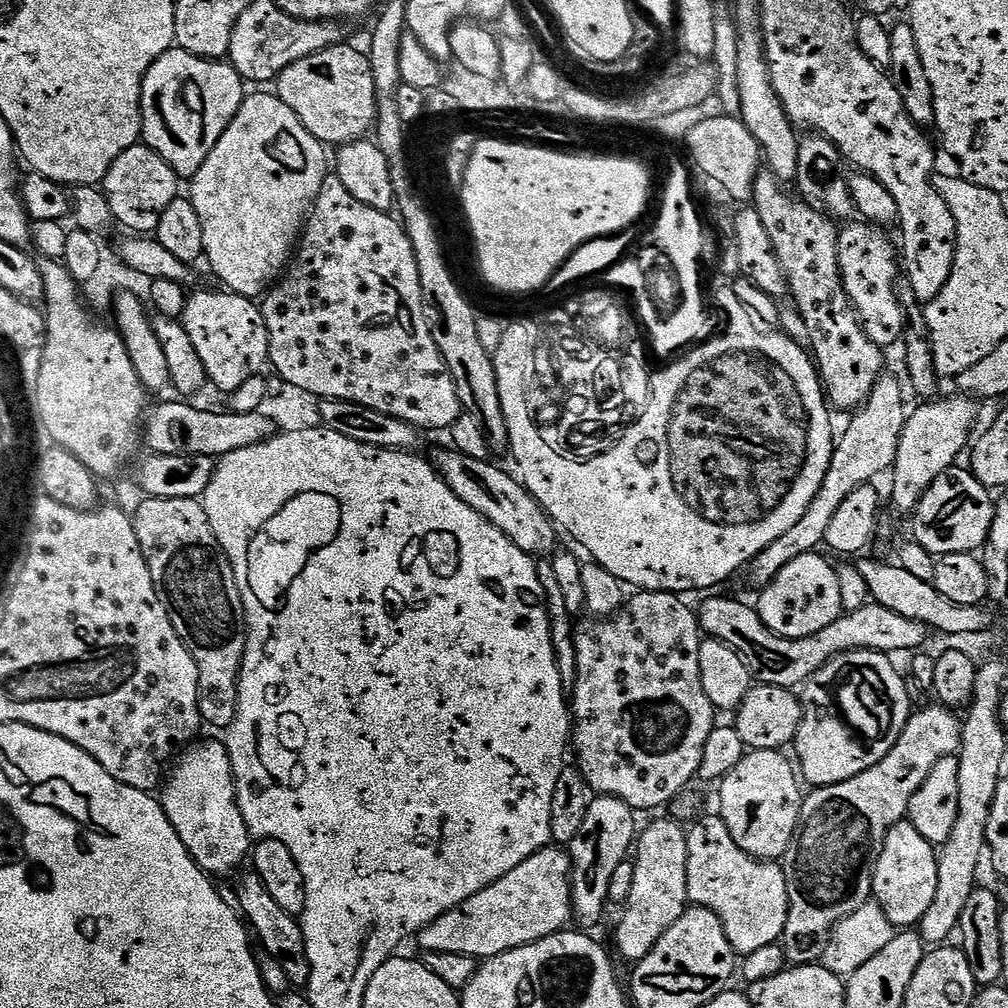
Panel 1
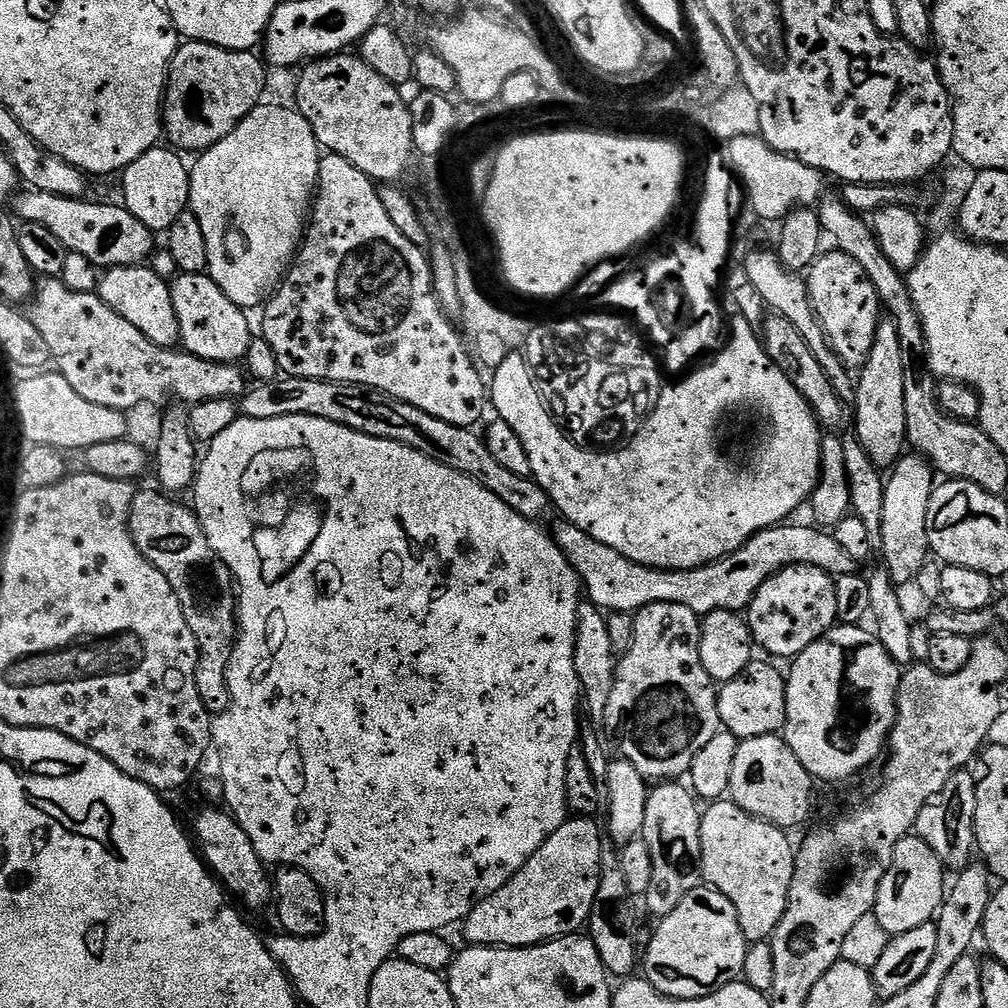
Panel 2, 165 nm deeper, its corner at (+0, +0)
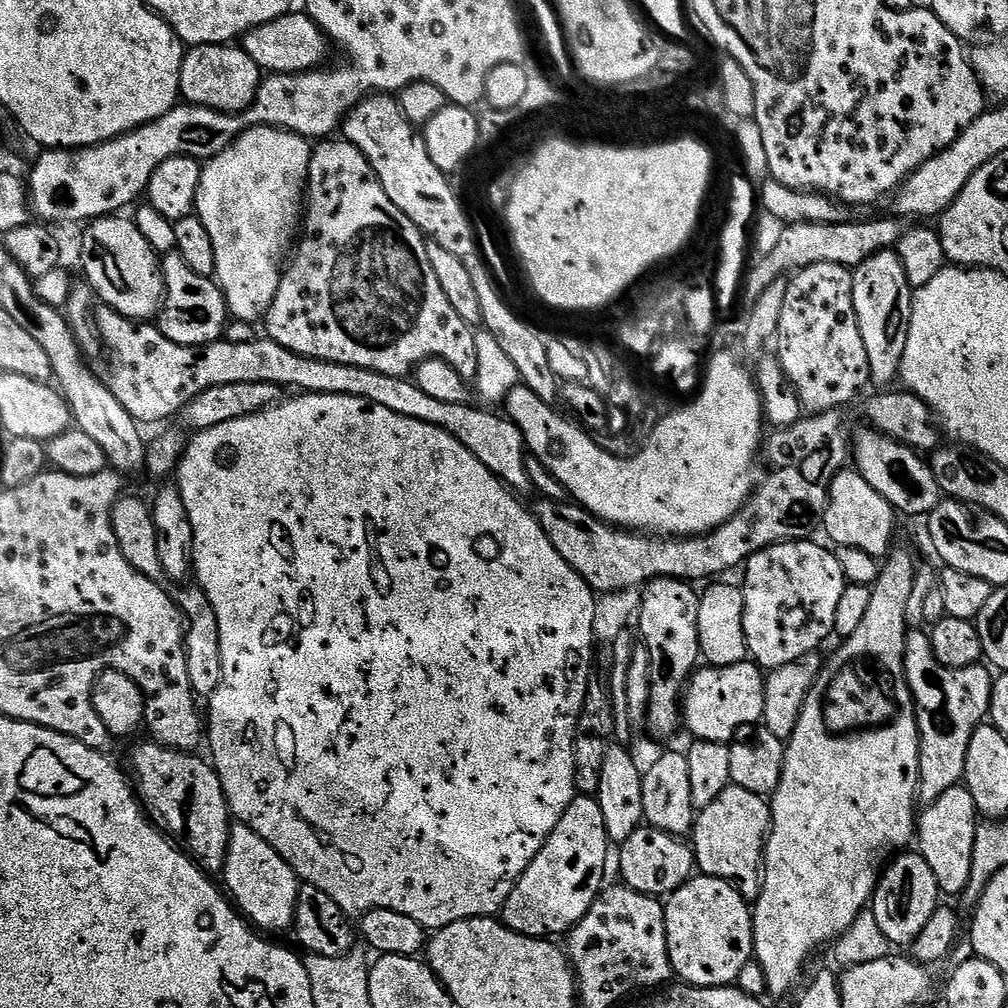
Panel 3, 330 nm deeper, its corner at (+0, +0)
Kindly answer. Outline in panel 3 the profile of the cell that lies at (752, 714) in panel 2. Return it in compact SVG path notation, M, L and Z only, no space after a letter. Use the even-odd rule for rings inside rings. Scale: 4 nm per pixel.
M746 659L740 664L714 668L711 666L701 667L693 671L682 696L682 724L686 729L693 732L696 740L709 740L719 744L728 744L737 739L738 734L753 726L759 725L764 719L764 681L765 673L759 664L751 659Z

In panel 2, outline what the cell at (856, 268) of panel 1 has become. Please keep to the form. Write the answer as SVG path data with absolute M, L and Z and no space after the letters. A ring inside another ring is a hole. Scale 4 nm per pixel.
M839 250L831 251L825 251L817 256L811 267L807 269L809 302L834 354L847 369L859 370L864 367L866 358L870 358L870 346L874 344L874 334L882 319L882 305L874 290L874 282L866 278L866 270L862 270L862 266L858 266L858 262L850 258L850 254Z

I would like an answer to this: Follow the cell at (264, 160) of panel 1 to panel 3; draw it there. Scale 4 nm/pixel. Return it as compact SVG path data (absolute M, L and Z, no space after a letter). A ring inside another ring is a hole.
M249 126L233 144L222 150L222 154L212 157L201 167L195 215L210 233L216 267L214 279L224 294L232 320L263 321L274 302L274 294L278 294L282 269L297 239L306 208L312 149L307 136L288 132L285 128Z

